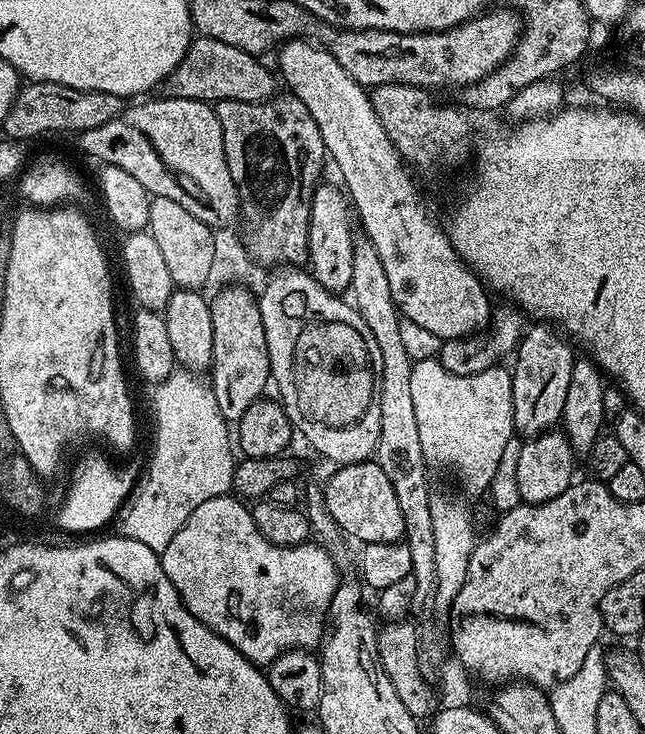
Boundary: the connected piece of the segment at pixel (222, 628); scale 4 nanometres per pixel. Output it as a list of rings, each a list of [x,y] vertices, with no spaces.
[[[232,494],[210,498],[210,502],[202,502],[202,506],[198,506],[198,510],[194,510],[194,514],[190,514],[190,518],[186,518],[186,526],[182,526],[182,530],[178,530],[178,534],[174,534],[174,539],[171,540],[170,546],[166,546],[166,550],[159,553],[159,557],[166,578],[170,578],[174,590],[180,592],[180,601],[187,606],[190,614],[194,614],[194,618],[202,621],[207,628],[212,628],[216,631],[223,640],[230,642],[230,646],[234,646],[234,650],[241,652],[250,663],[257,666],[267,666],[283,652],[289,652],[295,648],[312,650],[325,639],[325,621],[329,619],[332,599],[336,593],[337,586],[341,582],[342,576],[341,573],[336,573],[336,564],[332,561],[332,556],[328,553],[331,551],[327,547],[321,546],[316,542],[305,542],[296,544],[293,548],[284,548],[281,544],[270,542],[260,533],[258,526],[254,526],[254,518],[252,517],[249,505],[247,503],[244,503],[245,505],[239,504],[239,502],[244,503]]]

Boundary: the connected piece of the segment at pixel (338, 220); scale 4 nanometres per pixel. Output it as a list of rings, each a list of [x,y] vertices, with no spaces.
[[[321,182],[312,191],[312,209],[308,219],[307,267],[312,277],[327,292],[344,294],[351,289],[354,274],[354,212],[343,187]]]

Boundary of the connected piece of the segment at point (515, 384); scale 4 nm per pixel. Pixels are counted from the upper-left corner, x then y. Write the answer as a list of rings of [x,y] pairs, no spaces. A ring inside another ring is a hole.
[[[536,322],[525,331],[523,340],[516,345],[516,365],[510,368],[514,410],[512,427],[519,435],[521,432],[521,437],[541,436],[543,432],[555,429],[561,423],[560,415],[562,406],[566,406],[566,389],[570,387],[570,370],[574,359],[573,345],[567,342],[553,325]]]

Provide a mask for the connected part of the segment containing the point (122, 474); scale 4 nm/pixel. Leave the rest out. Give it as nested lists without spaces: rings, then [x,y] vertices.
[[[90,454],[84,457],[74,468],[64,502],[56,516],[59,526],[68,532],[88,532],[84,534],[92,534],[95,533],[92,531],[104,527],[107,523],[109,525],[115,519],[116,512],[124,504],[125,498],[132,492],[141,470],[141,465],[136,464],[126,464],[118,470],[106,457],[98,454]]]

